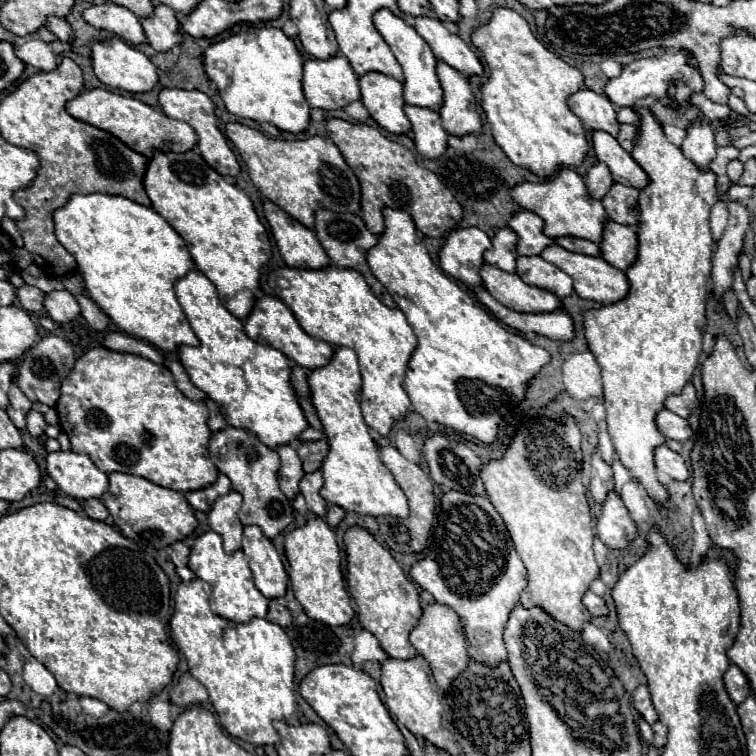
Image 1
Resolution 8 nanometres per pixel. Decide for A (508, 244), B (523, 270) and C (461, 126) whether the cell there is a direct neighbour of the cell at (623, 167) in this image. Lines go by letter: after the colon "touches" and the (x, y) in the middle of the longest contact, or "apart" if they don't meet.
A: apart
B: apart
C: apart

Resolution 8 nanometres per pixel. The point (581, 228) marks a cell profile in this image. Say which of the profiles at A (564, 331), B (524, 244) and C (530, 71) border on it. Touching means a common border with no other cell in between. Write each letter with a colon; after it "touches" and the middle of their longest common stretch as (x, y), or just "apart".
A: apart
B: touches (541, 219)
C: touches (558, 171)

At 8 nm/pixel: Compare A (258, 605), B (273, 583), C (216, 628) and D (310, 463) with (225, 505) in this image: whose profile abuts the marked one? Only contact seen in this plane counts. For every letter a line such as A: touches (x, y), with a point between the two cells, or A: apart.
A: touches (222, 541)
B: touches (242, 537)
C: apart
D: apart

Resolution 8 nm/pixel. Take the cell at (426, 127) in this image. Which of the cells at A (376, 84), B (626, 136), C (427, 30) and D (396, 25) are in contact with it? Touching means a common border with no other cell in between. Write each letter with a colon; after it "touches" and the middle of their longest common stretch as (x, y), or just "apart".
A: touches (407, 118)
B: apart
C: apart
D: touches (422, 107)

